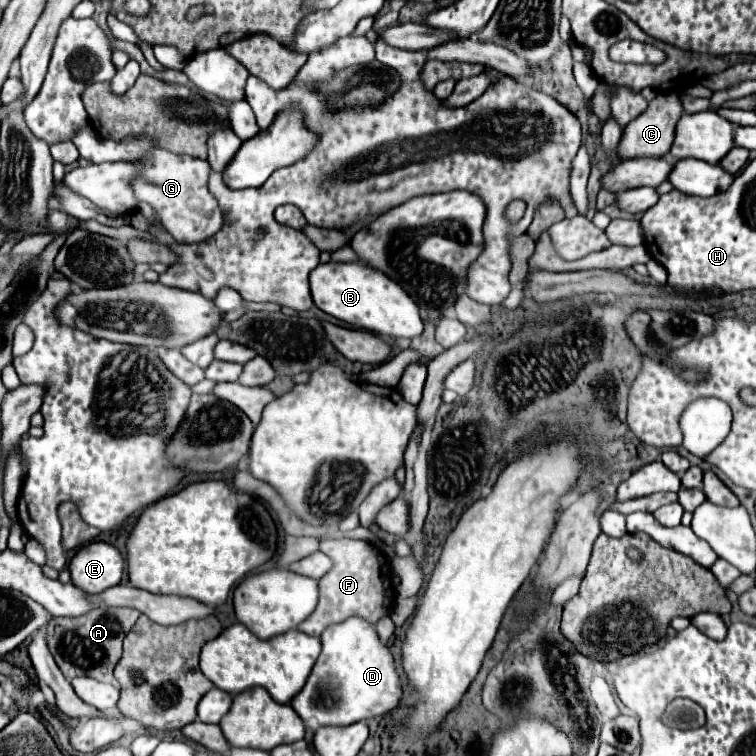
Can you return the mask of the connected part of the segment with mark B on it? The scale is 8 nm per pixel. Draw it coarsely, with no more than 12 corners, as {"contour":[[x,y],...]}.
{"contour":[[318,264],[314,304],[348,324],[414,338],[416,302],[384,272]]}

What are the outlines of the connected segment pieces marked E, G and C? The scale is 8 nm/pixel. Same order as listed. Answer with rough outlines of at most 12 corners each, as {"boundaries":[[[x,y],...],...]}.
{"boundaries":[[[90,542],[72,556],[74,586],[100,594],[120,582],[124,558]],[[156,150],[132,180],[180,244],[212,238],[222,212],[210,164]],[[658,94],[624,128],[620,160],[668,154],[684,108]]]}

